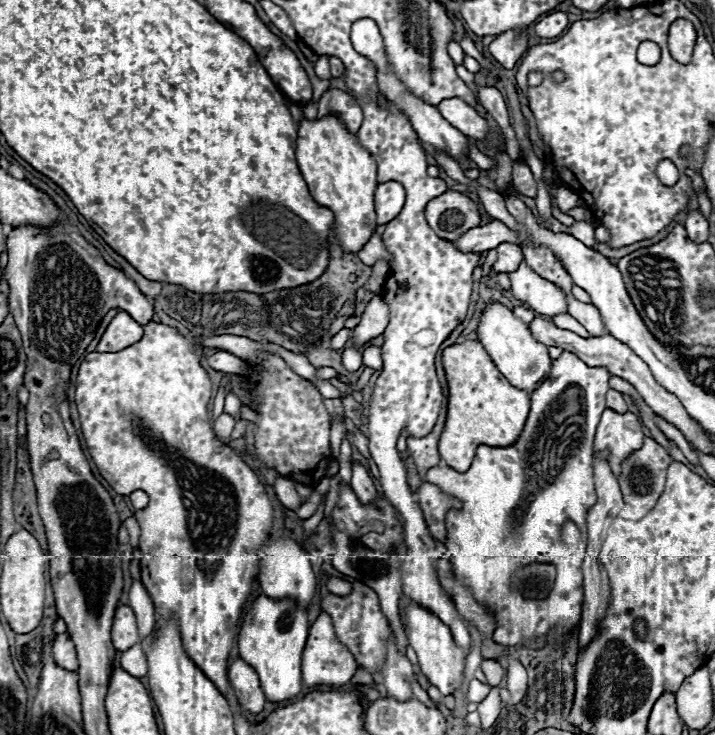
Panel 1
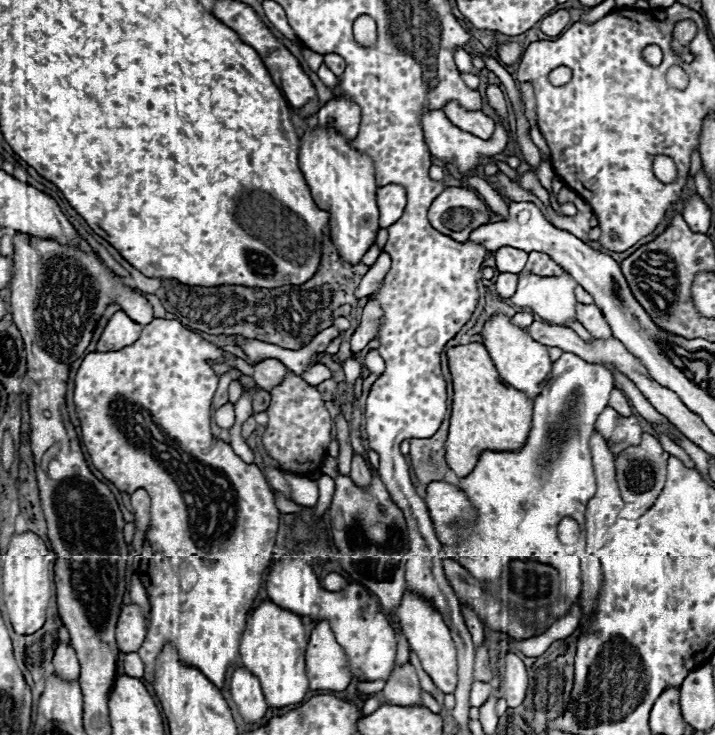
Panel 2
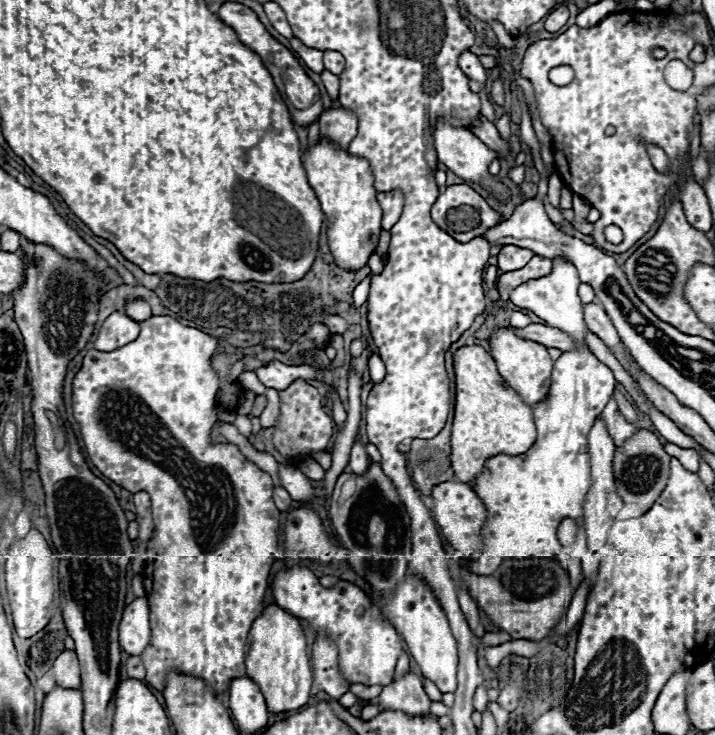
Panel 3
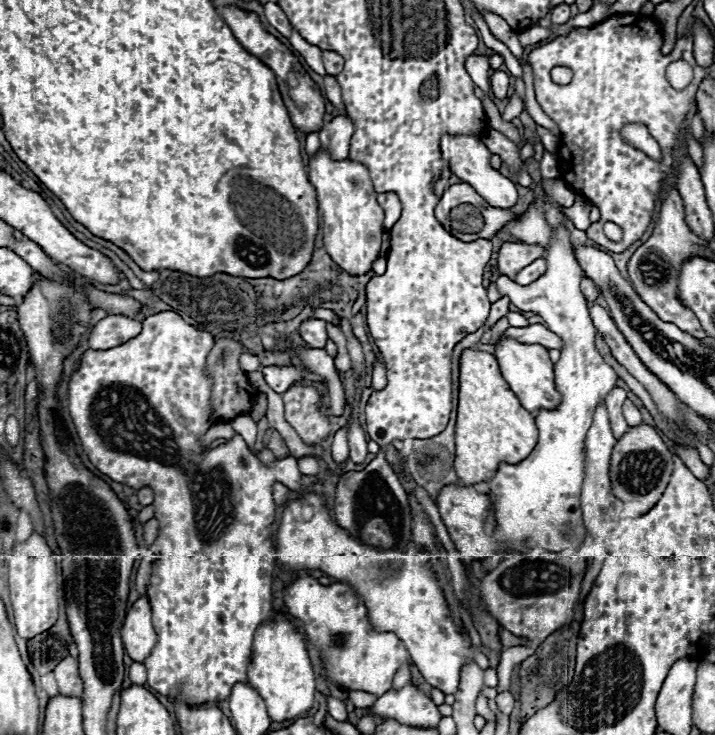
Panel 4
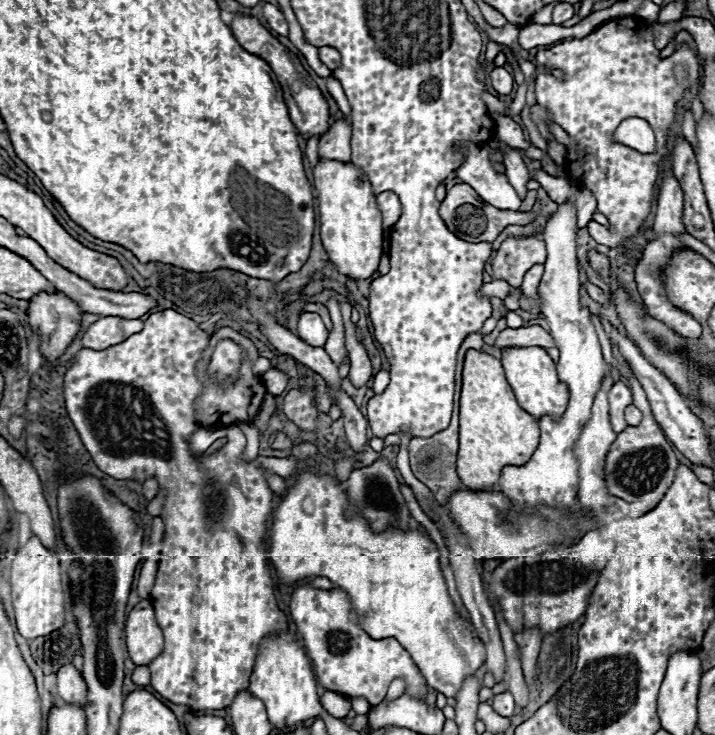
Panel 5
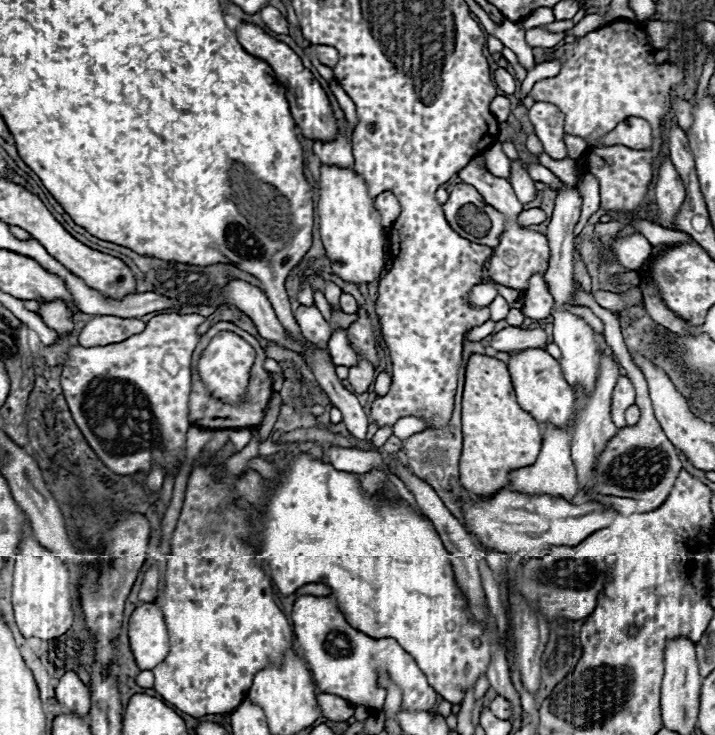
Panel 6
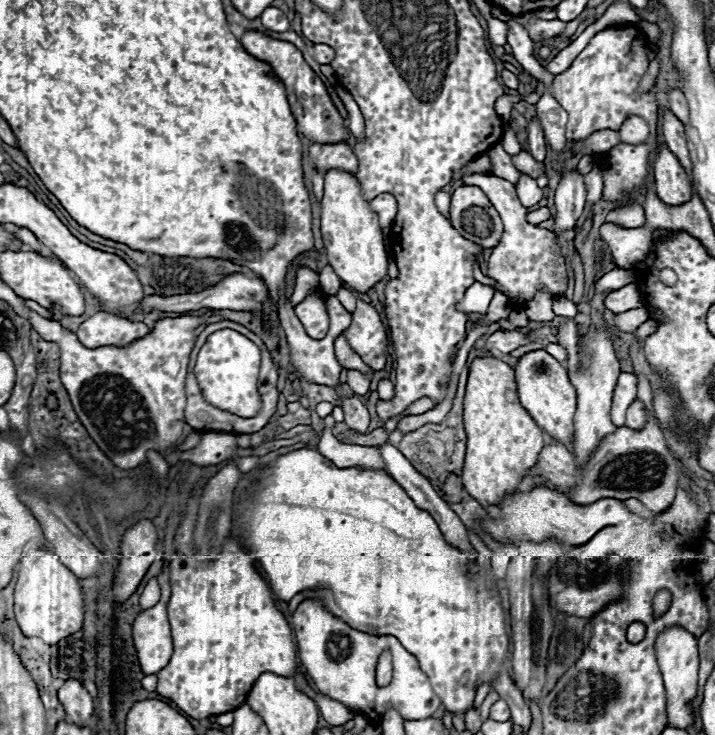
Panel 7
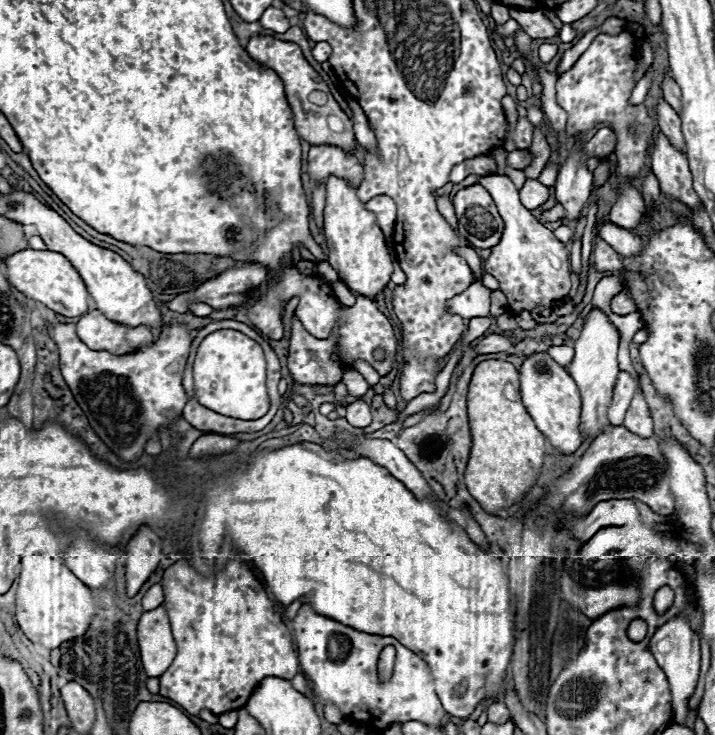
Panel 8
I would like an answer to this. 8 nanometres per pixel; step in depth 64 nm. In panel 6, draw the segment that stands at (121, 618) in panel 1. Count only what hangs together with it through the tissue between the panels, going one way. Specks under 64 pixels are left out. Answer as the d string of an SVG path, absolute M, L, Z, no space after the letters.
M140 604L128 622L128 638L140 668L152 670L168 654L168 632L156 604Z

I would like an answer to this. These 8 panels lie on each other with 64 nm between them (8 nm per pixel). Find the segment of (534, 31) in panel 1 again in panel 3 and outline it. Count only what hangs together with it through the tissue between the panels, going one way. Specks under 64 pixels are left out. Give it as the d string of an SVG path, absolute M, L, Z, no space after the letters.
M558 6L554 12L550 12L548 16L546 16L546 22L544 22L544 28L548 30L548 32L558 32L564 24L566 24L566 20L568 20L568 8L566 6Z

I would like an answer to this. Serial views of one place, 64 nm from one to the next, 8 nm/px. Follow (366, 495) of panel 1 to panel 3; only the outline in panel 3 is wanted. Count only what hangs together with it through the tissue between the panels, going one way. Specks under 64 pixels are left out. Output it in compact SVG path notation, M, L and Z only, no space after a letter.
M354 444L354 446L352 446L348 466L350 466L350 470L352 470L356 476L364 476L364 474L368 472L370 462L368 462L368 454L366 454L366 450L364 450L362 444Z

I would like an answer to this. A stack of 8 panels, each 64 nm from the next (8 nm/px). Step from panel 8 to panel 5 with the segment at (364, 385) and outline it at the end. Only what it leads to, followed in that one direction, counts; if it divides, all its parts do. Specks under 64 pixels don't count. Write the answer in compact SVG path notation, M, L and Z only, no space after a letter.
M350 330L346 332L346 350L348 350L348 358L350 358L348 378L352 380L352 384L356 388L360 388L372 378L372 366L368 362L368 354L366 354L364 346L360 346L360 342L356 340L356 336L352 336Z

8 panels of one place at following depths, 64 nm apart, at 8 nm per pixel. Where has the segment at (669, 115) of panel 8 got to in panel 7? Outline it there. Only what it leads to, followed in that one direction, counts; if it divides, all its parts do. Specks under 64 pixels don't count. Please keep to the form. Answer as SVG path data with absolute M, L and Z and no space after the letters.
M670 110L662 112L662 132L664 132L664 142L670 148L670 152L678 158L678 162L682 164L686 174L692 176L692 162L690 162L688 148L686 148L684 126L682 126L682 122Z

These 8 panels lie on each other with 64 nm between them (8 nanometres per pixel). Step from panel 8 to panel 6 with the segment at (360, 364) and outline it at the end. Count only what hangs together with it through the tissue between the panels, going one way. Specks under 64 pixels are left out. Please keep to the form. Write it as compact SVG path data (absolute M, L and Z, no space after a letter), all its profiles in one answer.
M336 328L330 340L328 340L328 352L330 352L330 358L336 366L354 366L356 364L356 352L350 348L348 344L348 338L346 338L346 330L342 328Z

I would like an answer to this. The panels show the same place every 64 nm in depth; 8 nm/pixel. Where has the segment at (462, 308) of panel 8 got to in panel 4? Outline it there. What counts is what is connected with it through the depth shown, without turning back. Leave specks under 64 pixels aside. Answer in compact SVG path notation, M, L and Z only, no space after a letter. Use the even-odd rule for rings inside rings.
M564 226L554 228L554 240L550 244L546 260L548 260L546 274L528 286L514 284L506 276L500 276L494 282L496 288L500 290L500 294L510 296L510 302L516 308L542 316L546 320L548 328L552 328L552 332L556 332L564 340L564 348L560 350L562 352L560 360L554 364L554 382L556 382L556 390L562 394L562 400L554 410L540 408L536 412L536 426L540 430L536 448L518 464L500 462L494 478L490 478L486 482L486 486L488 486L486 494L492 500L492 508L494 508L494 516L496 516L496 530L494 530L492 538L496 542L504 544L506 548L510 548L512 554L526 554L532 548L544 548L548 552L562 552L562 550L576 544L576 536L580 532L586 534L584 524L582 524L582 510L580 510L580 492L582 492L584 476L586 476L584 474L584 438L586 438L586 432L592 424L592 416L594 416L596 406L600 406L606 400L606 396L610 394L610 390L616 386L616 380L618 380L612 366L606 364L602 360L602 356L598 354L598 350L594 348L596 330L594 330L592 320L588 316L586 300L580 292L580 280L584 278L584 274L582 274L582 268L576 264L576 258L572 252L572 242L570 242ZM566 528L572 528L572 538L568 538L568 540L562 536L562 532Z

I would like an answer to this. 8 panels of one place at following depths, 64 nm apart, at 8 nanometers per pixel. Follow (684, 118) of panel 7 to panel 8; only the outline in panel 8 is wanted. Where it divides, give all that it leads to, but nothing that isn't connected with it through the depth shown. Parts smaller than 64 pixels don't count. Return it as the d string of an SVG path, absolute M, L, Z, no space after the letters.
M666 76L664 78L664 84L662 84L662 90L664 90L664 100L680 114L682 112L682 102L680 102L680 88L678 88L678 84L670 78L670 76Z

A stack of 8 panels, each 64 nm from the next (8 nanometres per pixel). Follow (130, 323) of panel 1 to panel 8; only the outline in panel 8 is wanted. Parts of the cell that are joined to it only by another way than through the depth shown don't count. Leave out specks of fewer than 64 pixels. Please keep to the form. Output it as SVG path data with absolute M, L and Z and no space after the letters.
M92 310L76 324L80 340L92 350L108 350L112 354L128 354L136 348L152 342L148 326L126 326L108 320L102 312Z

